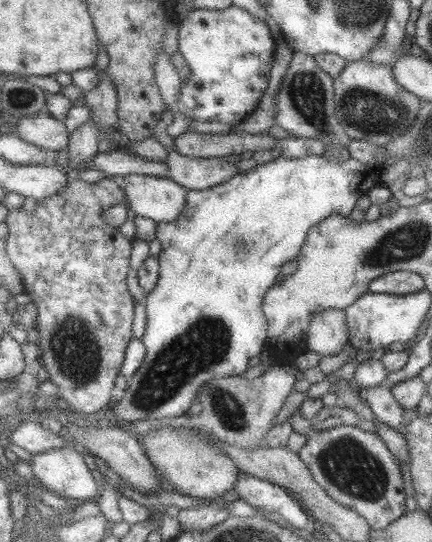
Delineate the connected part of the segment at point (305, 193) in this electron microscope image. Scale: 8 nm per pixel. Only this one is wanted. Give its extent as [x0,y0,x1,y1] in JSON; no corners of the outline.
[115,153,397,422]

